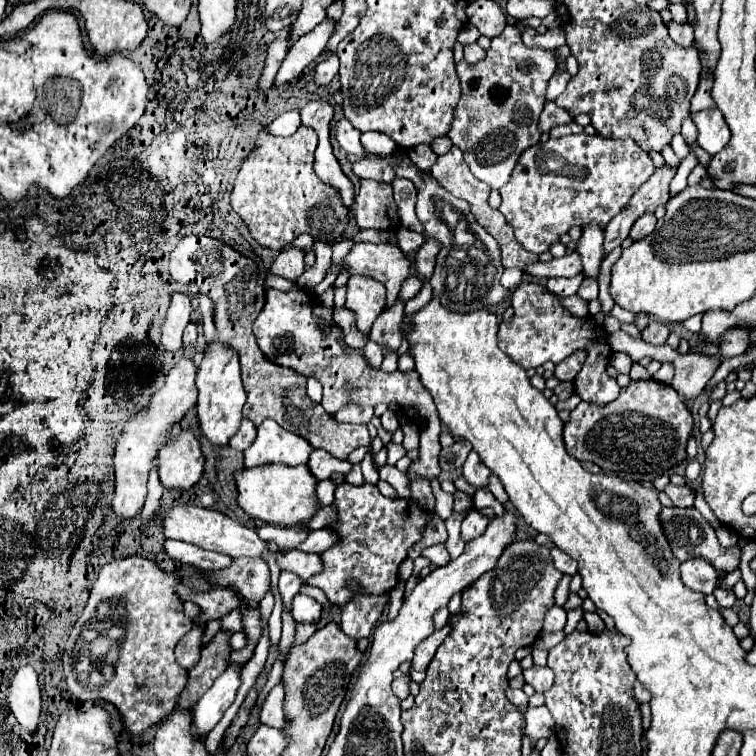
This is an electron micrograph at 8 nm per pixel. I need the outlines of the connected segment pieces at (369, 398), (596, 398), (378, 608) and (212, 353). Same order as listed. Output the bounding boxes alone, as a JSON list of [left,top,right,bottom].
[[253,286,441,480],[497,282,621,406],[341,584,389,640],[197,340,247,446]]

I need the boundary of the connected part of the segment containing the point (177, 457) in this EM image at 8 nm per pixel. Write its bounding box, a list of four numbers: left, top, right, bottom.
[157,430,205,490]

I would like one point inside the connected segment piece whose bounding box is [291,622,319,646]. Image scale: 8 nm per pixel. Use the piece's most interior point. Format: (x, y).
(303, 632)

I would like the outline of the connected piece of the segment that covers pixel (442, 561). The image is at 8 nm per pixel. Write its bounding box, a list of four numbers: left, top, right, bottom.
[423,544,450,566]

